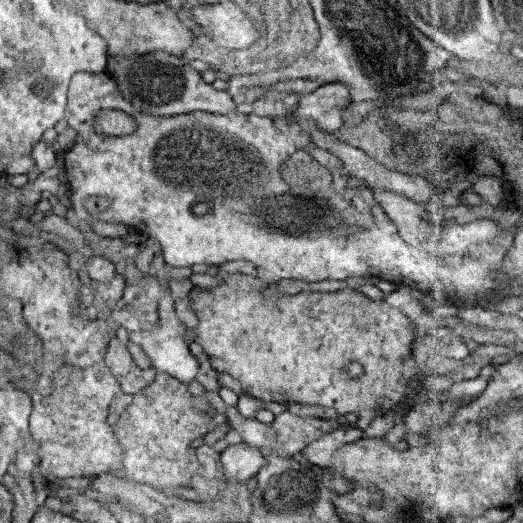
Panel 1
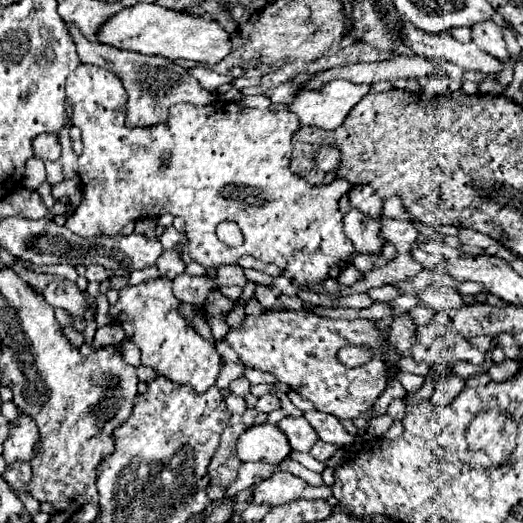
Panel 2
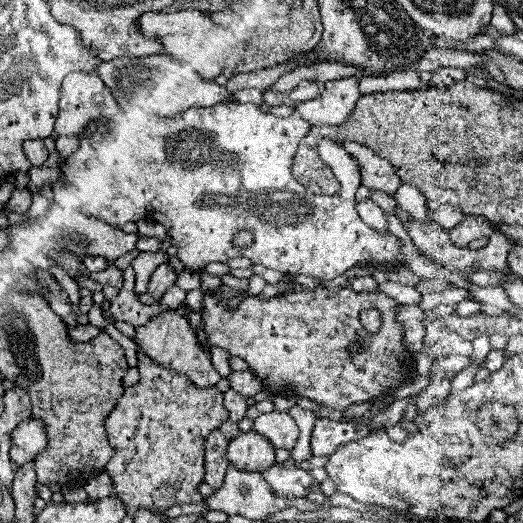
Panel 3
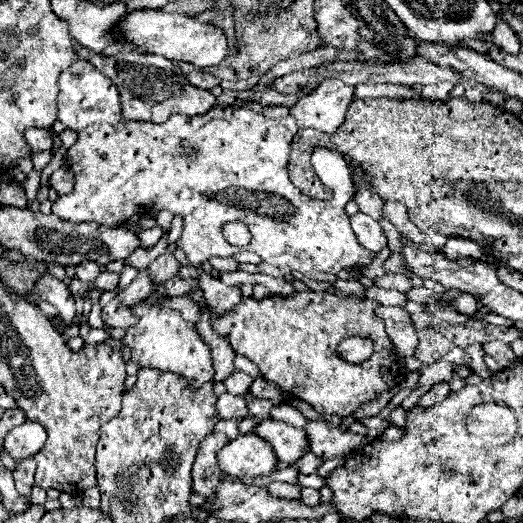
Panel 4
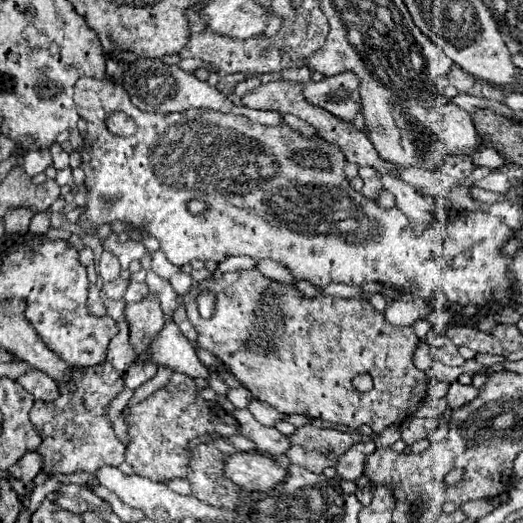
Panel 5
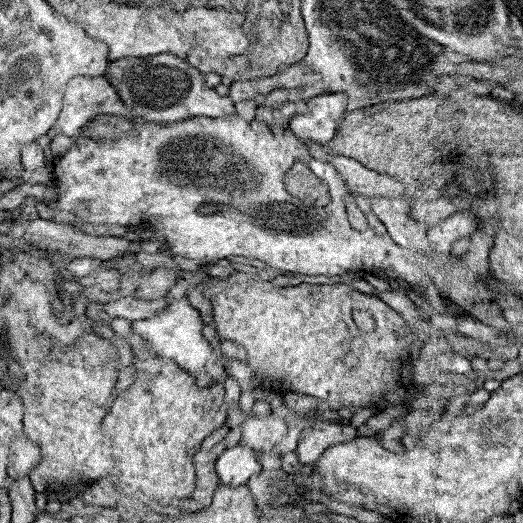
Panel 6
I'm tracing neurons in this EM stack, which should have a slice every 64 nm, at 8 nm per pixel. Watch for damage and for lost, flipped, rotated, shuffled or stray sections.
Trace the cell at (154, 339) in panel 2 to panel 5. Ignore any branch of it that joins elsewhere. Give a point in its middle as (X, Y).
(170, 349)

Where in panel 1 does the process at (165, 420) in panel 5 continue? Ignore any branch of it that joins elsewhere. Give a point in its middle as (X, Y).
(157, 432)

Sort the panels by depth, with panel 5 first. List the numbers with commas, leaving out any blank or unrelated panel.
5, 1, 6, 3, 4, 2

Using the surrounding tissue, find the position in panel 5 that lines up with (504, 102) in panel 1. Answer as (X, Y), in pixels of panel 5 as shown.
(507, 107)

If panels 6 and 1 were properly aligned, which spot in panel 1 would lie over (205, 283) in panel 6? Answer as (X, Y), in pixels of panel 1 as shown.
(192, 295)

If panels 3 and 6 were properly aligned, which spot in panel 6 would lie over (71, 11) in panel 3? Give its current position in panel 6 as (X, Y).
(74, 12)

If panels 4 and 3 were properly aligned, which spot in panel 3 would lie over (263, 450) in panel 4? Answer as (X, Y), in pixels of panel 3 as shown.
(266, 441)

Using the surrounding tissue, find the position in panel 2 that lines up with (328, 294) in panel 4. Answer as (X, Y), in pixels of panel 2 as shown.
(325, 302)

